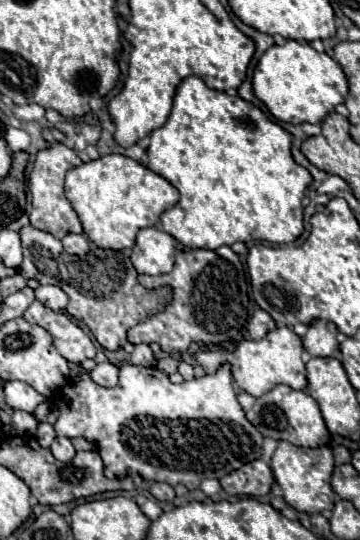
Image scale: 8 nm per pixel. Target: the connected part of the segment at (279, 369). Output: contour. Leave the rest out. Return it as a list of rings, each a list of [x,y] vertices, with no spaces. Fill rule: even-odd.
[[[277,327],[269,331],[261,341],[243,339],[237,343],[233,351],[201,351],[195,355],[197,363],[205,369],[205,373],[215,373],[223,361],[231,363],[231,375],[233,381],[247,391],[253,397],[259,397],[267,391],[271,391],[275,385],[283,383],[293,389],[305,389],[307,377],[305,377],[305,363],[301,359],[303,343],[297,333],[293,333],[289,327]]]

